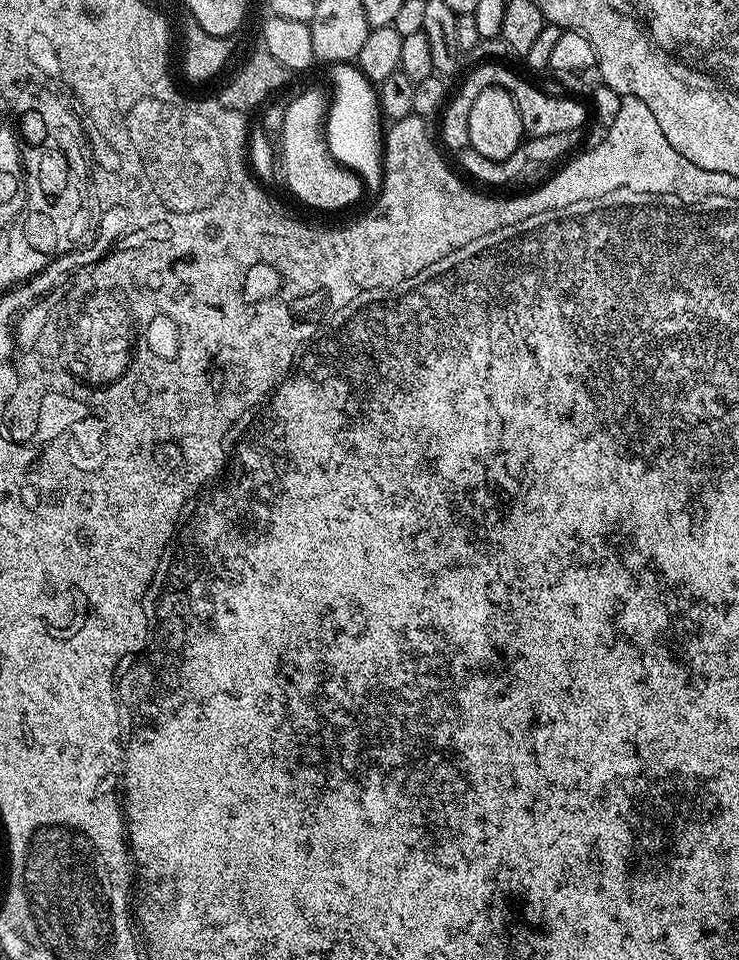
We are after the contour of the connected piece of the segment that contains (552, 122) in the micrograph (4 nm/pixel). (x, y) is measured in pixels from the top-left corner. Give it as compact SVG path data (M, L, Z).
M480 62L475 65L476 68L460 84L460 89L451 93L450 99L445 103L442 109L442 115L439 117L440 136L444 139L443 147L453 154L459 154L464 151L468 143L470 134L470 106L474 98L487 88L501 88L506 90L514 98L518 106L518 114L522 118L525 137L541 136L542 134L562 134L565 130L574 130L580 132L583 124L590 120L590 112L587 107L584 108L576 100L571 100L568 96L551 96L548 92L543 92L540 88L535 88L528 80L523 80L516 72L511 72L500 62Z

